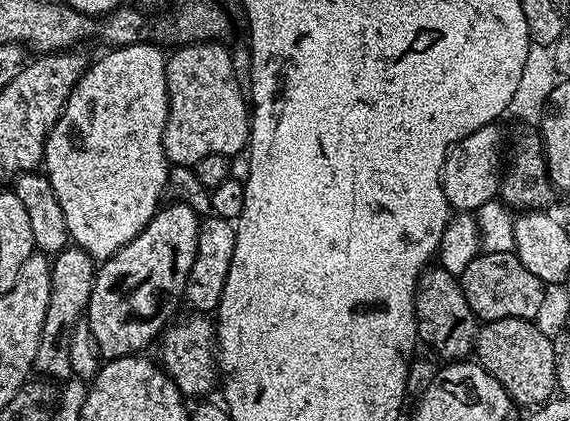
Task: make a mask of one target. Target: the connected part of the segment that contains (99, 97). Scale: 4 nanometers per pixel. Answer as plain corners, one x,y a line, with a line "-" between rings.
142,41
132,43
126,47
115,47
106,50
106,55
102,59
97,59
88,64
84,75
78,79
67,105
61,110
61,116
55,121
53,128
49,130
49,136
45,142
45,158
43,160
44,174
48,175
51,181
51,189
55,189
55,197
59,197
59,206
63,209
63,221
67,221
69,238
78,247
82,247
85,252
95,261
110,259
123,245
127,245
141,231
144,231
151,217
159,210
159,204
165,195
165,182
169,176
170,162
165,158
163,149
163,129
167,121
169,112
169,90
167,89
167,73
165,64
167,62
166,52
161,52
153,43

